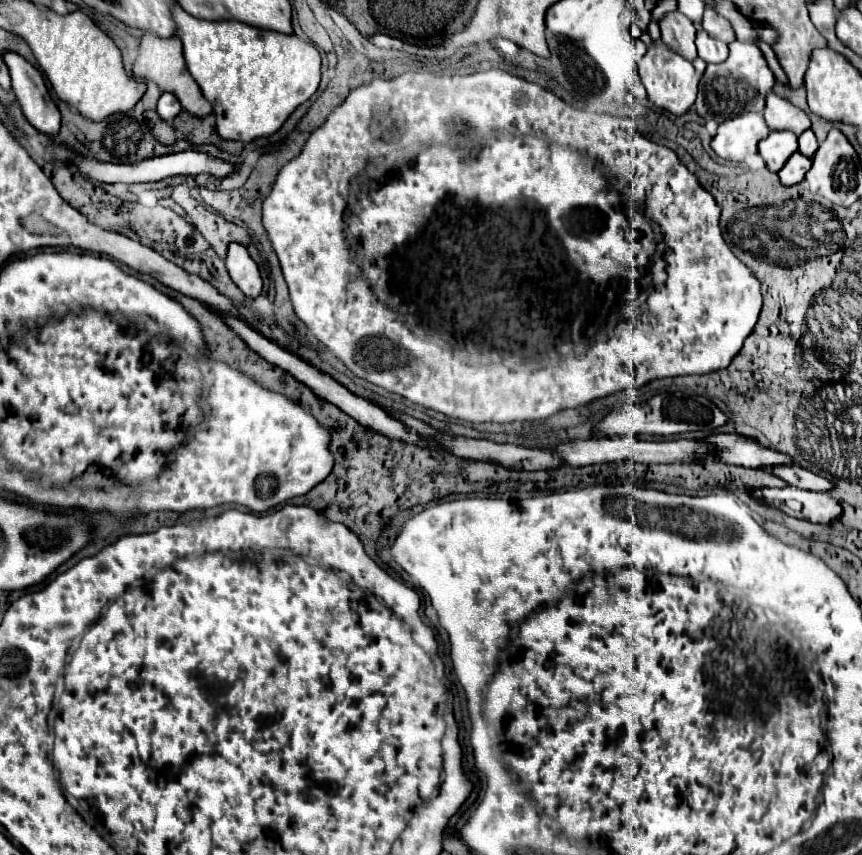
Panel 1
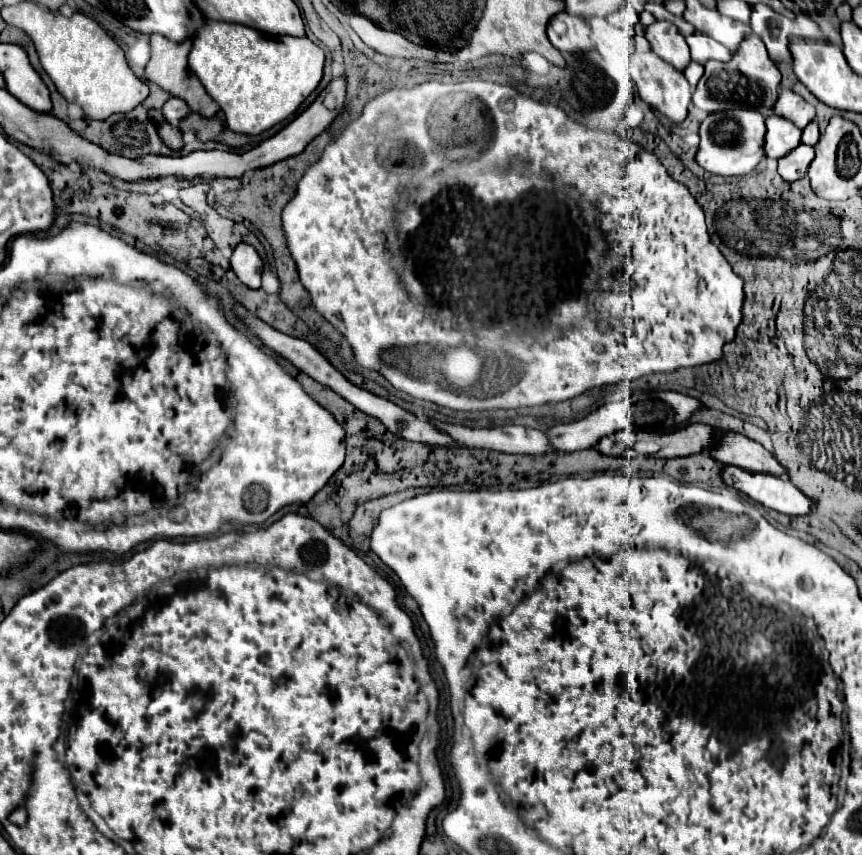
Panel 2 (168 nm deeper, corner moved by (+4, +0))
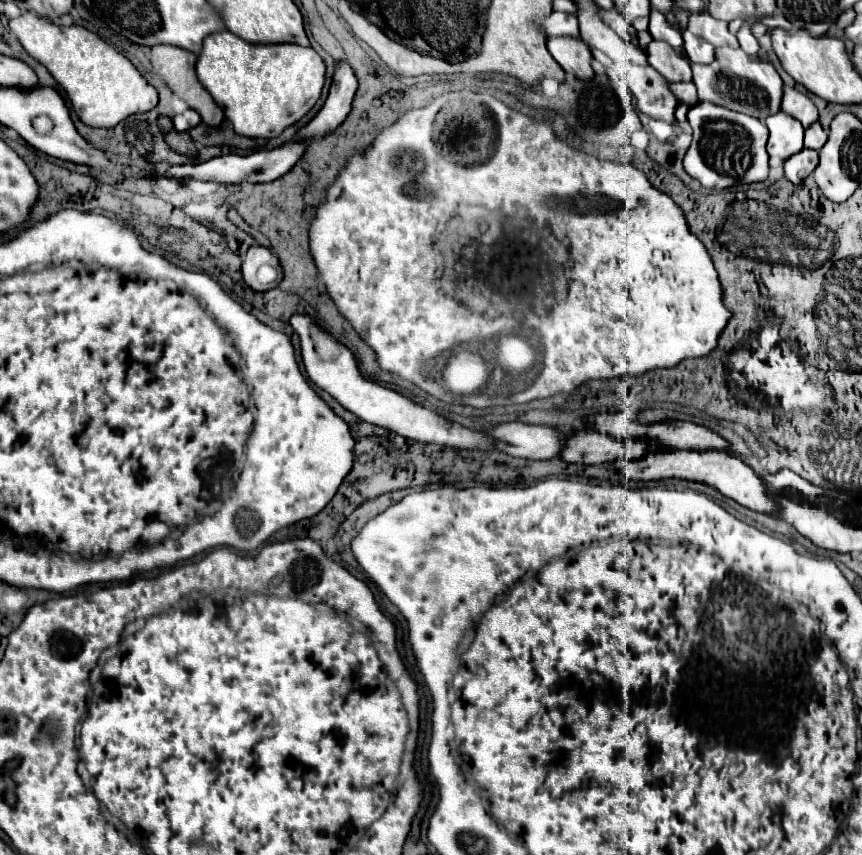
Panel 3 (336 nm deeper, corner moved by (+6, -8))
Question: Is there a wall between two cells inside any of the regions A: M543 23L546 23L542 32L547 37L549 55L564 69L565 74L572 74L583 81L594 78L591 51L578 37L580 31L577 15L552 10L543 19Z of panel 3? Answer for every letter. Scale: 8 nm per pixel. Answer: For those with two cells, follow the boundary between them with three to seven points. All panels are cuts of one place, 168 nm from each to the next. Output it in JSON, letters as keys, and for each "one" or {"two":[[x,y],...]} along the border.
{"A":{"two":[[577,37],[554,36],[547,38]]}}

